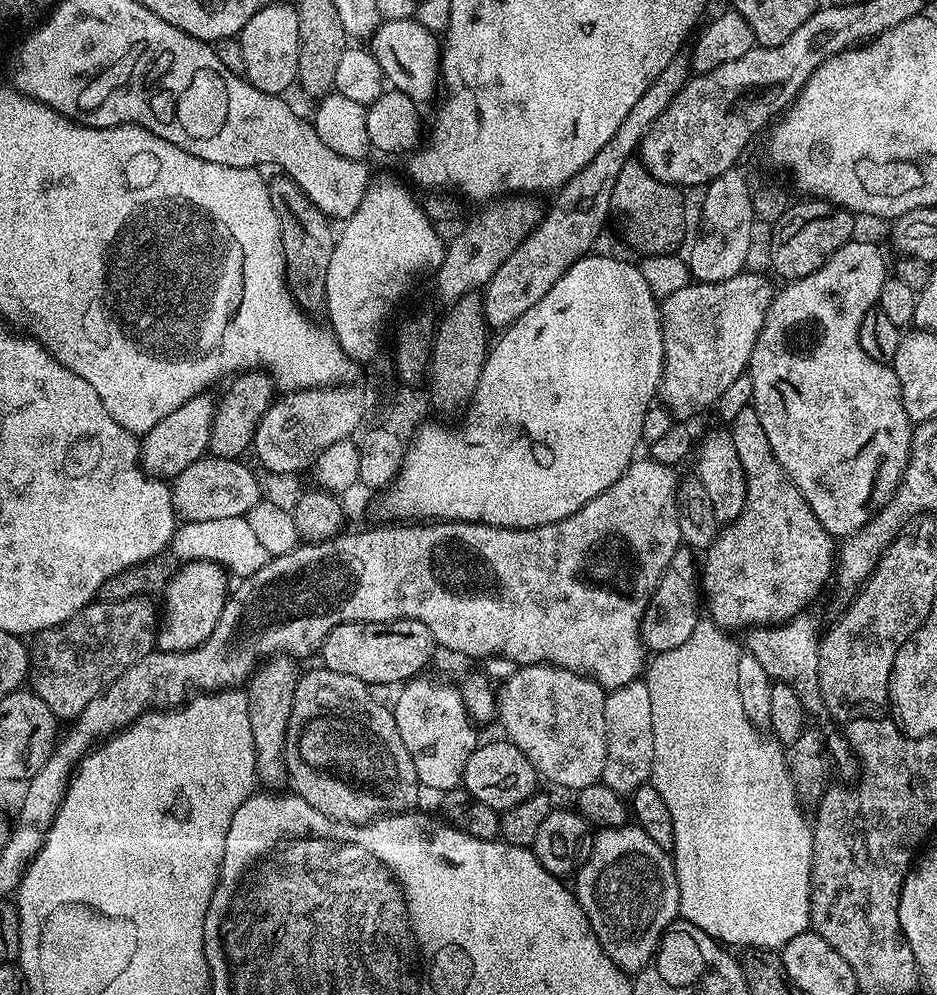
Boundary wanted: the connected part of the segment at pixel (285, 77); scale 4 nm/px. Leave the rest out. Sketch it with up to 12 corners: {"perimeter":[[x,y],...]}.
{"perimeter":[[269,2],[239,34],[243,77],[271,96],[297,83],[296,4]]}

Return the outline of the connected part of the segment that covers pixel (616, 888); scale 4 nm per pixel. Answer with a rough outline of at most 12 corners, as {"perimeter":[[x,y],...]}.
{"perimeter":[[601,827],[574,876],[606,955],[652,963],[680,911],[671,855]]}

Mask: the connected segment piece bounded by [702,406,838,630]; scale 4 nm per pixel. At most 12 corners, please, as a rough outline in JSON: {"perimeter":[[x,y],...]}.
{"perimeter":[[730,424],[742,514],[702,560],[707,615],[779,625],[833,579],[838,544],[772,455]]}

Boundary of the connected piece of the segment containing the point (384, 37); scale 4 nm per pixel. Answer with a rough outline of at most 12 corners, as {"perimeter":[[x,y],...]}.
{"perimeter":[[415,18],[370,37],[385,81],[423,102],[441,79],[441,41]]}

